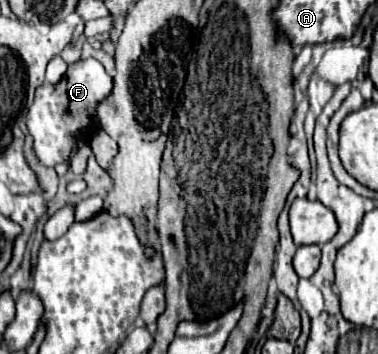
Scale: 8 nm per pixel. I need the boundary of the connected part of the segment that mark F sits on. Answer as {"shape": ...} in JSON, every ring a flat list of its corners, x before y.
{"shape":[[88,57,78,59,68,65,66,73,58,83,42,83,36,89,34,103,26,115,26,127,32,135,32,149,44,167,54,167,56,163,70,163,72,149,82,147,86,139,100,129,96,109,100,101,108,99,112,93,112,77,104,71,102,63]]}

